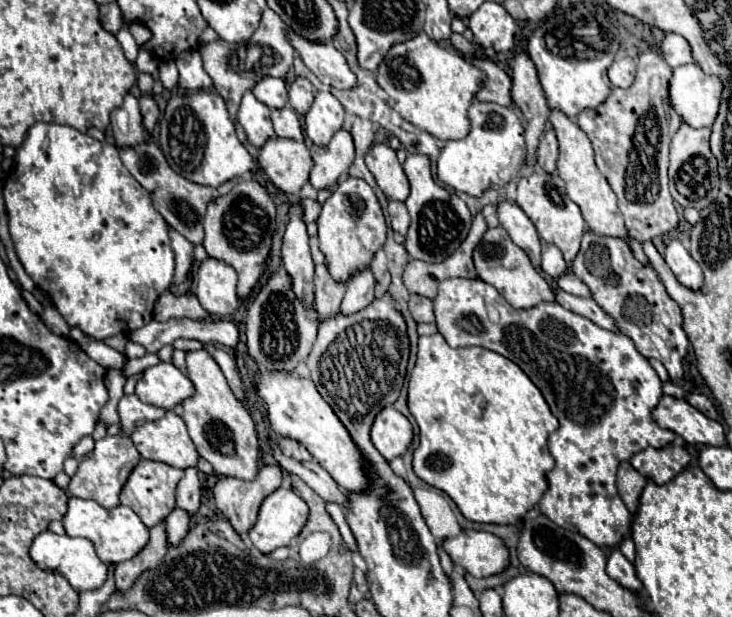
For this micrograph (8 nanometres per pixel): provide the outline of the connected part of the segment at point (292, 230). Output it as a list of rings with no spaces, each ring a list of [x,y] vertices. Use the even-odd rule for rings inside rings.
[[[294,202],[290,206],[290,220],[286,224],[284,232],[284,244],[282,244],[282,262],[288,270],[288,274],[294,278],[294,292],[306,306],[312,306],[314,302],[314,262],[308,248],[308,232],[306,222],[302,218],[304,208],[300,202]]]

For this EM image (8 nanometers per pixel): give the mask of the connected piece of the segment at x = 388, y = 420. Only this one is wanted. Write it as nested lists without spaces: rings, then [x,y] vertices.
[[[386,406],[372,426],[372,444],[390,462],[402,456],[412,442],[412,424],[394,406]]]

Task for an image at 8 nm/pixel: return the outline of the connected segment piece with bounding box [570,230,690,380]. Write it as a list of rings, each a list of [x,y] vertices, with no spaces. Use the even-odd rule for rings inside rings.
[[[588,230],[570,268],[590,288],[594,302],[614,318],[616,328],[634,340],[642,356],[660,360],[672,380],[680,380],[684,376],[682,360],[688,356],[690,342],[682,330],[682,312],[680,306],[668,296],[652,266],[644,266],[634,260],[626,242],[602,238]]]

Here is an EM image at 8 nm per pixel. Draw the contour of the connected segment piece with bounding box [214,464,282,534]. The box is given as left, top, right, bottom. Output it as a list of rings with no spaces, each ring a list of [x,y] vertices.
[[[262,466],[258,476],[250,482],[238,478],[220,478],[214,486],[214,500],[218,510],[232,522],[238,534],[254,526],[262,500],[278,490],[282,484],[280,466]]]

